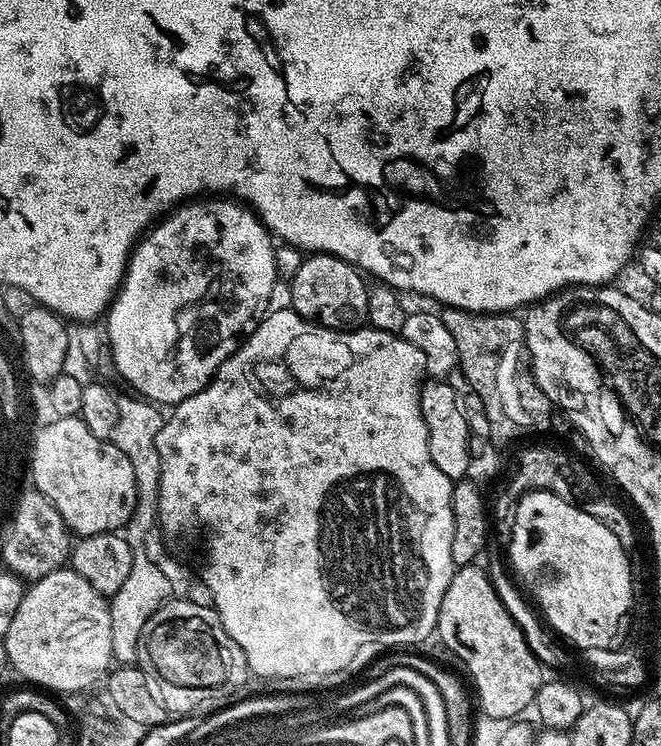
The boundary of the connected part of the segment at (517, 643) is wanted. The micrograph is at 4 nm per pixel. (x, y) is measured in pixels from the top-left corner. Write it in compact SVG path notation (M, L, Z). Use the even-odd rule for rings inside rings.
M476 564L457 567L442 598L436 632L441 642L464 663L476 687L479 711L483 715L512 720L521 715L519 712L533 707L540 685L546 679L545 669L530 650L514 618L510 618L506 606L502 606L487 571L484 573Z

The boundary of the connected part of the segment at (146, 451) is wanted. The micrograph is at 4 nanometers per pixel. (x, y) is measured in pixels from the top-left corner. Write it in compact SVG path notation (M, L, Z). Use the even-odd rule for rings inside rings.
M139 395L120 396L116 402L116 421L111 442L130 458L130 466L134 466L136 479L136 504L126 523L128 545L140 550L144 544L144 528L148 528L158 516L158 497L160 495L160 459L158 458L158 434L166 419L165 413L151 400Z

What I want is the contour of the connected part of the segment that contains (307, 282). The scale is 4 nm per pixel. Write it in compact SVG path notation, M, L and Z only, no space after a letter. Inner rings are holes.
M325 252L305 255L298 274L290 277L292 301L290 307L304 320L319 324L321 328L351 330L363 325L367 317L369 285L364 285L365 277L360 269L346 263L342 258Z

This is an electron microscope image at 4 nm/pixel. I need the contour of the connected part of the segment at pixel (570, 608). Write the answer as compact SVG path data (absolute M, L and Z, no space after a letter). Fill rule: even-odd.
M549 491L525 492L514 505L516 513L512 516L512 541L508 544L508 560L512 563L511 571L522 584L524 579L523 587L530 596L532 591L531 599L539 615L557 637L565 636L569 645L576 640L580 640L580 644L604 644L604 640L612 636L612 628L616 628L620 612L627 612L624 604L634 604L632 564L628 561L631 559L618 538L614 538L614 534L610 534L610 530L606 530L598 518L594 518L583 507L575 508L570 501Z

